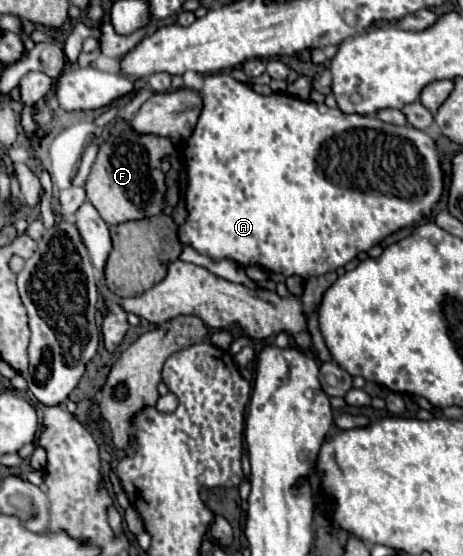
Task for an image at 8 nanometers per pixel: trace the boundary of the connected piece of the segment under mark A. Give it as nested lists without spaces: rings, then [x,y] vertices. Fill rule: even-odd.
[[[227,73],[217,75],[205,75],[205,83],[199,89],[203,99],[203,111],[201,117],[193,129],[193,133],[179,143],[179,151],[185,157],[187,167],[187,191],[185,191],[185,207],[187,207],[187,219],[183,225],[177,225],[177,233],[181,237],[183,245],[193,247],[197,253],[209,257],[211,261],[229,259],[243,267],[257,265],[261,269],[281,273],[285,277],[299,275],[303,279],[325,275],[329,271],[337,271],[339,267],[347,265],[357,257],[361,251],[369,251],[373,245],[379,245],[387,235],[399,231],[401,227],[421,223],[431,217],[433,205],[439,201],[443,191],[443,173],[441,173],[441,153],[437,151],[435,141],[425,135],[423,131],[411,127],[411,125],[389,125],[375,117],[361,117],[357,113],[351,113],[345,117],[341,109],[331,109],[325,103],[313,103],[313,101],[301,101],[287,93],[271,93],[271,95],[259,95],[245,83],[235,81]]]

